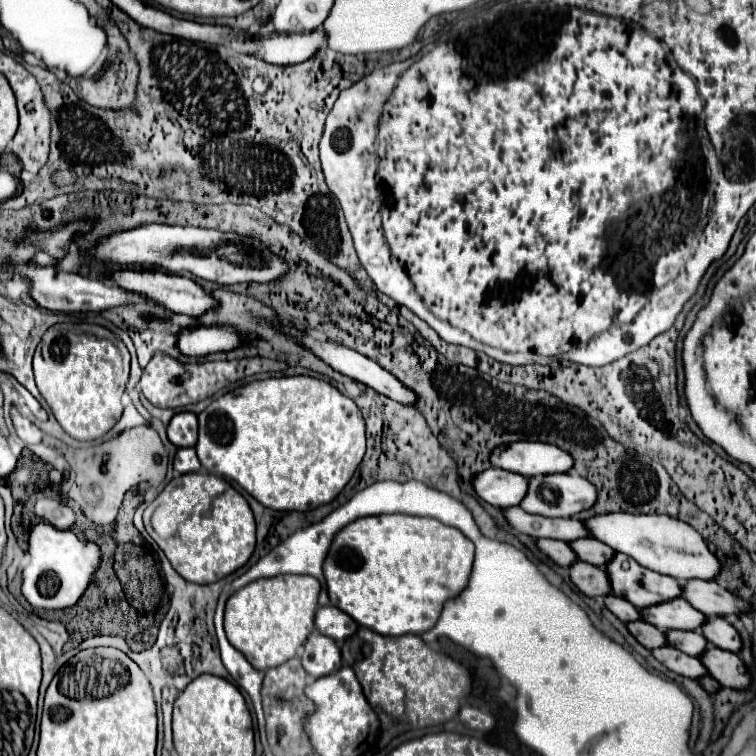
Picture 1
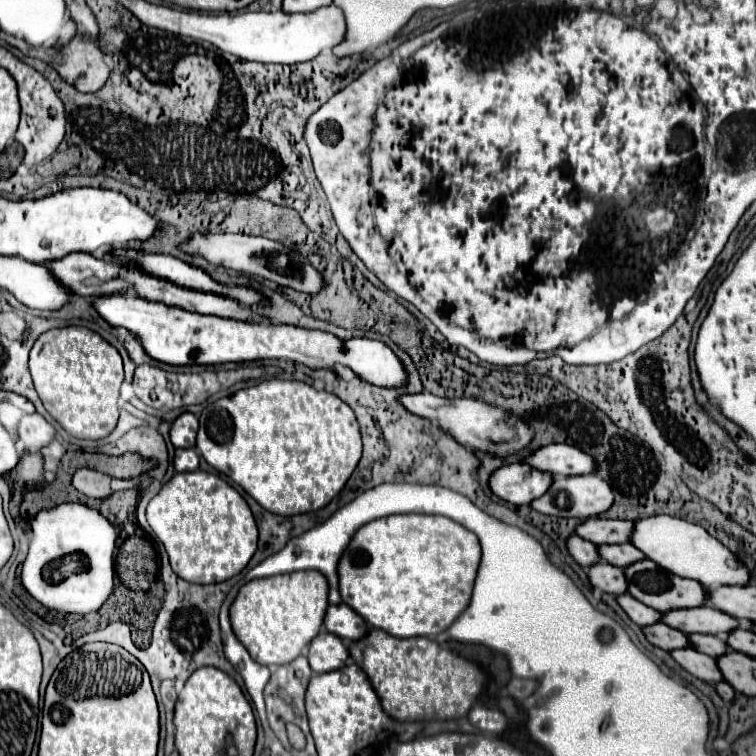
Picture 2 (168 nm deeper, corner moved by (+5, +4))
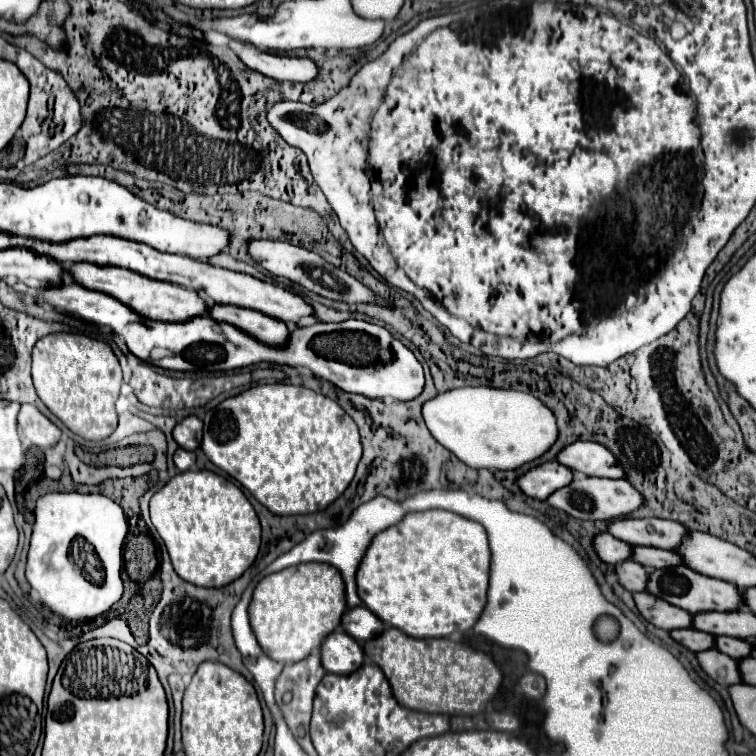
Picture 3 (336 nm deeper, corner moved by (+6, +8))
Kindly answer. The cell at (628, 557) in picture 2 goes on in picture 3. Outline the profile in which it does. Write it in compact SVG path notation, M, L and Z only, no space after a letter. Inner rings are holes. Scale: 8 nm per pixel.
M636 546L632 560L644 564L650 570L654 570L654 568L674 568L674 566L684 564L684 560L680 560L680 556L676 552L672 552L672 550L646 548L646 546Z

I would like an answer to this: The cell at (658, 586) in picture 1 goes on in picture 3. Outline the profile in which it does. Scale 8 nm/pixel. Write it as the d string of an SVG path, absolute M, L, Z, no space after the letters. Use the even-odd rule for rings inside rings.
M676 566L676 568L666 568L666 570L654 570L650 572L650 580L648 580L648 592L652 592L654 596L676 604L678 608L688 610L690 614L700 614L700 612L734 612L740 606L744 606L744 598L740 588L736 588L730 582L718 580L718 578L710 578L704 574L698 574L696 570L688 568L688 566Z

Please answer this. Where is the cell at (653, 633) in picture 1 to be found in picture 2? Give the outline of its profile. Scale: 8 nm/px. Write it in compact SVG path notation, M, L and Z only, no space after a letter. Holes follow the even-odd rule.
M651 624L649 628L643 628L647 640L661 648L661 650L675 650L675 648L687 648L689 646L689 640L687 640L687 634L675 630L675 628L669 628L667 624Z

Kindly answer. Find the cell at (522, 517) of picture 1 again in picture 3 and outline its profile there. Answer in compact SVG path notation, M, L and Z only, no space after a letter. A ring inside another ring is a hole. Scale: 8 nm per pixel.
M620 518L608 526L608 532L632 546L654 546L676 550L688 536L686 526L660 518Z

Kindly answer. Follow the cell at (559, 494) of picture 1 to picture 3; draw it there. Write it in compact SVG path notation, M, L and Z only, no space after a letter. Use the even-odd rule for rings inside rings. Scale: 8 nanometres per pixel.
M576 474L572 484L568 484L566 488L560 488L552 496L548 496L548 504L574 518L580 518L580 520L610 522L610 520L630 516L634 510L642 508L644 498L640 496L640 492L636 492L636 488L632 488L632 484L628 484L628 480L608 480L608 478L592 478L592 476Z

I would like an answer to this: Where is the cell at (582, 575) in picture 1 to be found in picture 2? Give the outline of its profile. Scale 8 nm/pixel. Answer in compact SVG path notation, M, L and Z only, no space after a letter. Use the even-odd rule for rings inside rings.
M599 560L597 564L593 564L587 572L589 576L589 582L593 588L601 588L603 592L607 594L623 594L627 590L627 582L625 582L625 574L623 574L623 568L617 568L617 566L611 566L603 560Z

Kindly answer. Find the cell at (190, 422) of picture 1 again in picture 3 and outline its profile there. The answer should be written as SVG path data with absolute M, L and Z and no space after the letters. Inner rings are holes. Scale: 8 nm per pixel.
M186 416L174 428L174 440L184 450L196 450L202 440L202 420L196 416Z

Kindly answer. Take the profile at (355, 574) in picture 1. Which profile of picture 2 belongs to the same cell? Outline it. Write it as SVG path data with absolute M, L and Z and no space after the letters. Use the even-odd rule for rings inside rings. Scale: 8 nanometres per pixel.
M393 514L361 526L337 564L341 600L373 628L397 638L435 636L443 632L469 604L473 580L481 560L481 546L473 532L445 516Z

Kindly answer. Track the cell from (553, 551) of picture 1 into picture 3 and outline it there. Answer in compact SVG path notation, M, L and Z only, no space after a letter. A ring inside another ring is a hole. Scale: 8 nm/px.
M608 532L606 534L598 534L594 538L594 548L596 548L600 560L606 562L606 564L612 564L612 566L632 558L632 552L634 552L632 544L628 544L624 540L618 540L618 538L610 536Z

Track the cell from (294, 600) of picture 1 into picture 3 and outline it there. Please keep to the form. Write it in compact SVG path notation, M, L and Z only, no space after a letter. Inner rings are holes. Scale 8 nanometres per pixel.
M298 564L258 582L250 602L250 624L262 650L278 662L304 660L324 638L340 626L346 612L344 580L330 564Z

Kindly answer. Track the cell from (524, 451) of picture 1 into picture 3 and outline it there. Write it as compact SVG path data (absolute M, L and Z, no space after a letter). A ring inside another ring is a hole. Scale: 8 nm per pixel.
M576 442L566 446L558 454L558 462L574 472L598 478L624 478L624 468L616 464L616 458L608 448L596 442Z

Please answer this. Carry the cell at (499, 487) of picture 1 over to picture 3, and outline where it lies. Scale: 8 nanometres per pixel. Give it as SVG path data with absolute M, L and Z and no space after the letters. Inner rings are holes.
M546 462L538 468L532 468L524 476L518 478L518 486L530 498L546 500L558 488L564 488L572 482L572 470L562 466L560 462Z

